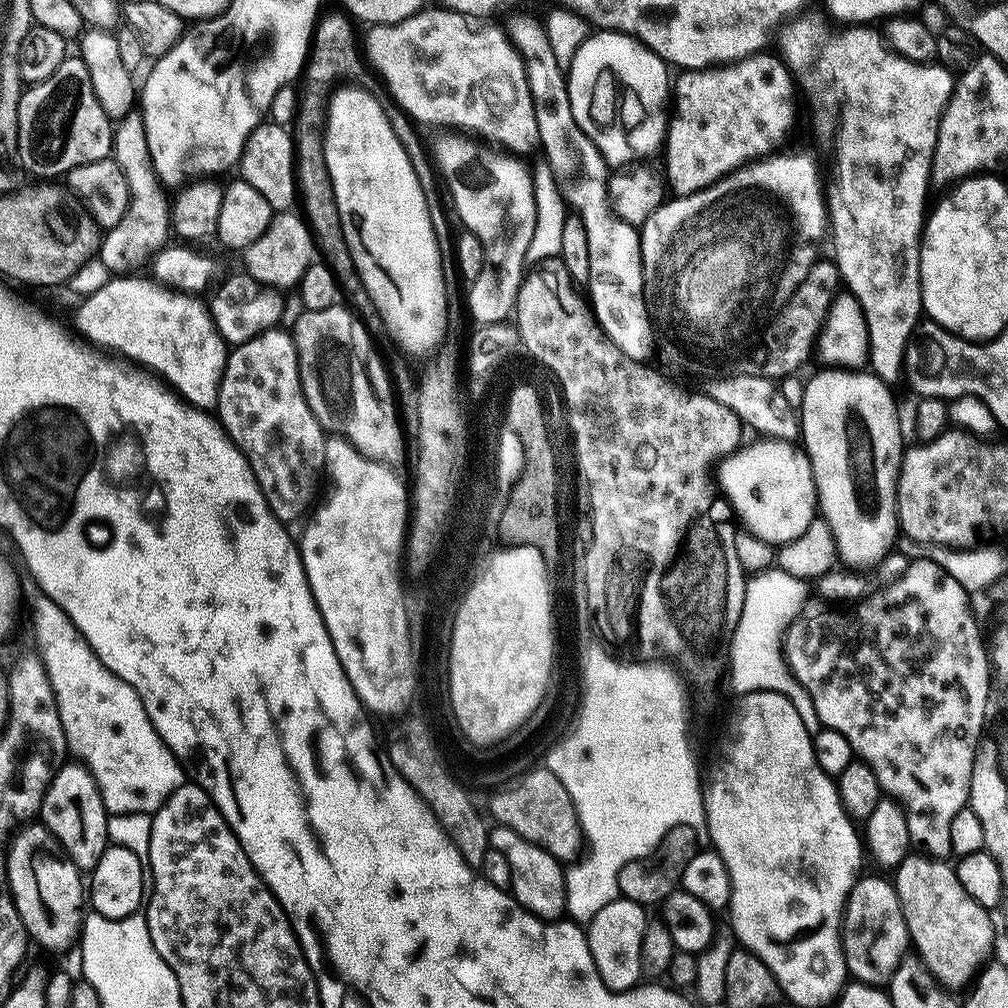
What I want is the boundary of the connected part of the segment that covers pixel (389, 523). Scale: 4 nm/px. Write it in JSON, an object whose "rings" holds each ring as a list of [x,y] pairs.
{"rings":[[[351,446],[345,449],[344,460],[327,461],[332,493],[320,509],[317,507],[311,513],[312,521],[305,526],[304,537],[299,537],[298,547],[312,597],[334,642],[336,657],[361,704],[369,713],[378,714],[400,708],[412,693],[412,659],[408,657],[408,632],[404,632],[404,600],[400,600],[400,584],[396,584],[402,576],[410,492],[407,487],[404,489],[395,467],[370,460]]]}

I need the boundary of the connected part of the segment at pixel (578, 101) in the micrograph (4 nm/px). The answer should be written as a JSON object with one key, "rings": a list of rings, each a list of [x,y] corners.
{"rings":[[[600,30],[595,34],[589,34],[578,46],[572,63],[566,69],[570,108],[577,126],[589,136],[604,156],[605,162],[609,166],[628,166],[643,161],[640,160],[643,156],[650,155],[665,141],[666,129],[670,123],[669,113],[664,113],[664,107],[667,104],[669,107],[670,104],[670,68],[662,57],[627,32]]]}

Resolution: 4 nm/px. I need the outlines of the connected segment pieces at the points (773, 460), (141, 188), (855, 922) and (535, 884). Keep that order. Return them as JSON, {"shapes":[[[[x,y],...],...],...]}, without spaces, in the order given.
{"shapes":[[[[778,438],[765,439],[765,444],[753,456],[733,454],[723,461],[718,468],[718,484],[721,489],[726,488],[732,511],[743,522],[745,527],[751,528],[756,536],[768,544],[779,546],[789,544],[798,538],[810,522],[818,516],[818,497],[816,494],[816,479],[812,476],[812,463],[799,447],[791,448]]],[[[124,122],[117,123],[112,133],[111,159],[125,175],[126,186],[129,187],[128,205],[121,221],[113,228],[107,229],[106,236],[116,240],[116,248],[101,247],[98,259],[109,268],[112,274],[128,274],[139,264],[151,261],[161,248],[165,247],[163,236],[170,232],[170,200],[164,197],[165,189],[156,177],[156,167],[150,154],[150,146],[146,142],[146,126],[136,122],[132,132]]],[[[864,875],[857,879],[844,907],[842,943],[849,973],[859,983],[884,986],[891,981],[897,966],[910,952],[906,918],[891,879]]],[[[503,826],[493,827],[489,831],[488,842],[491,848],[498,850],[498,854],[506,857],[506,862],[510,862],[512,875],[510,892],[514,899],[539,920],[559,921],[568,907],[564,881],[565,865],[554,859],[546,850],[542,850],[542,846],[534,846],[534,842],[522,838],[522,834]]]]}

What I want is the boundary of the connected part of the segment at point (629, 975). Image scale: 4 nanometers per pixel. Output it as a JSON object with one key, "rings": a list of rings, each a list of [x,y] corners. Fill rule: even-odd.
{"rings":[[[623,898],[612,900],[586,926],[586,935],[594,966],[607,988],[617,994],[627,992],[641,983],[644,959],[642,958],[642,940],[650,923],[645,905],[630,902]]]}

